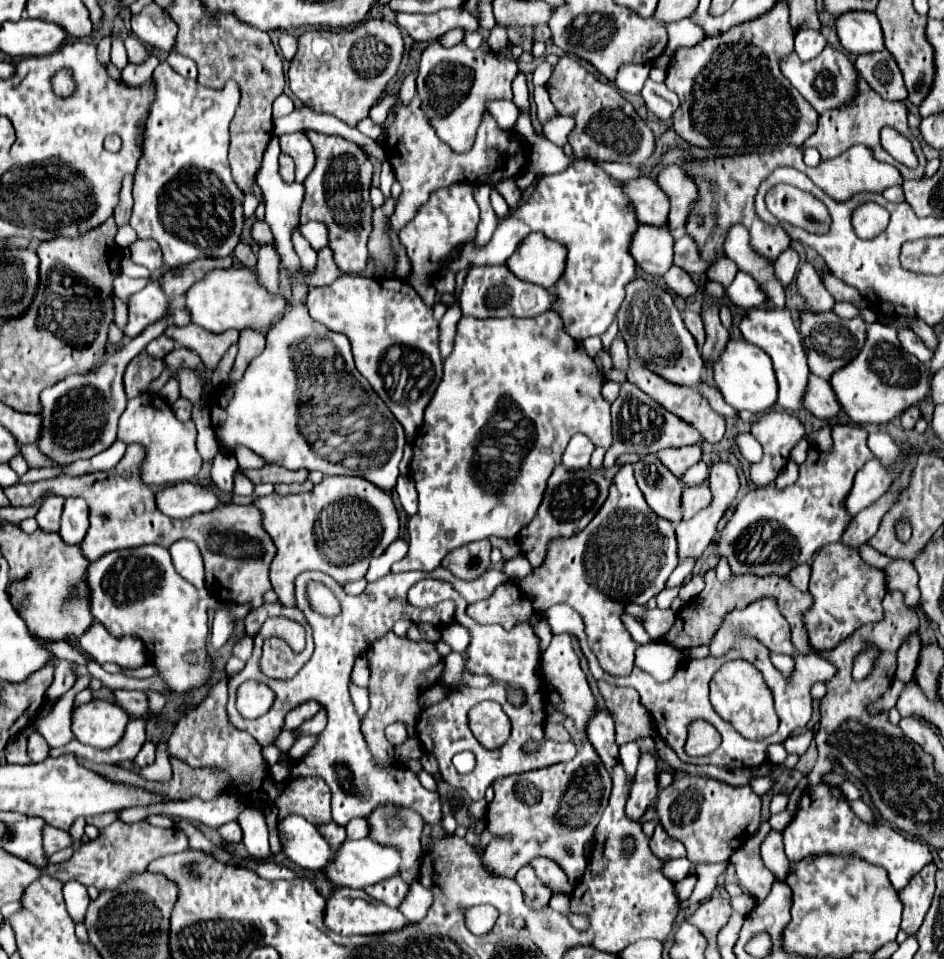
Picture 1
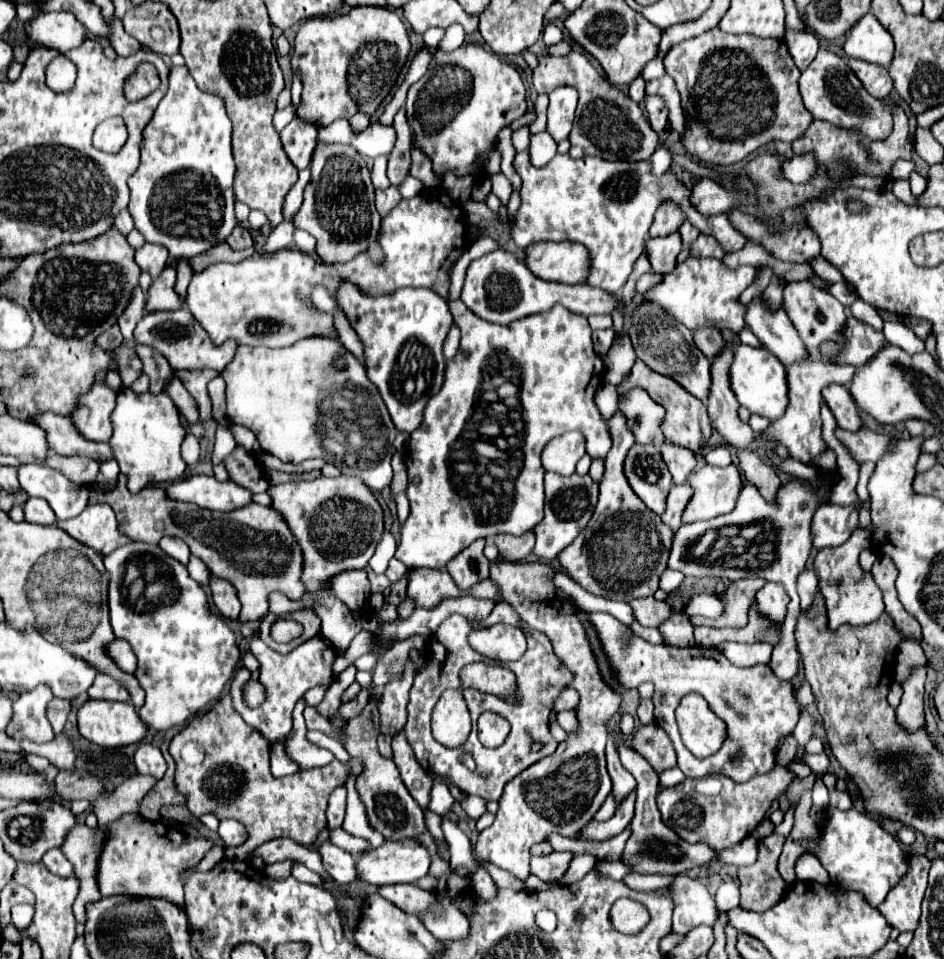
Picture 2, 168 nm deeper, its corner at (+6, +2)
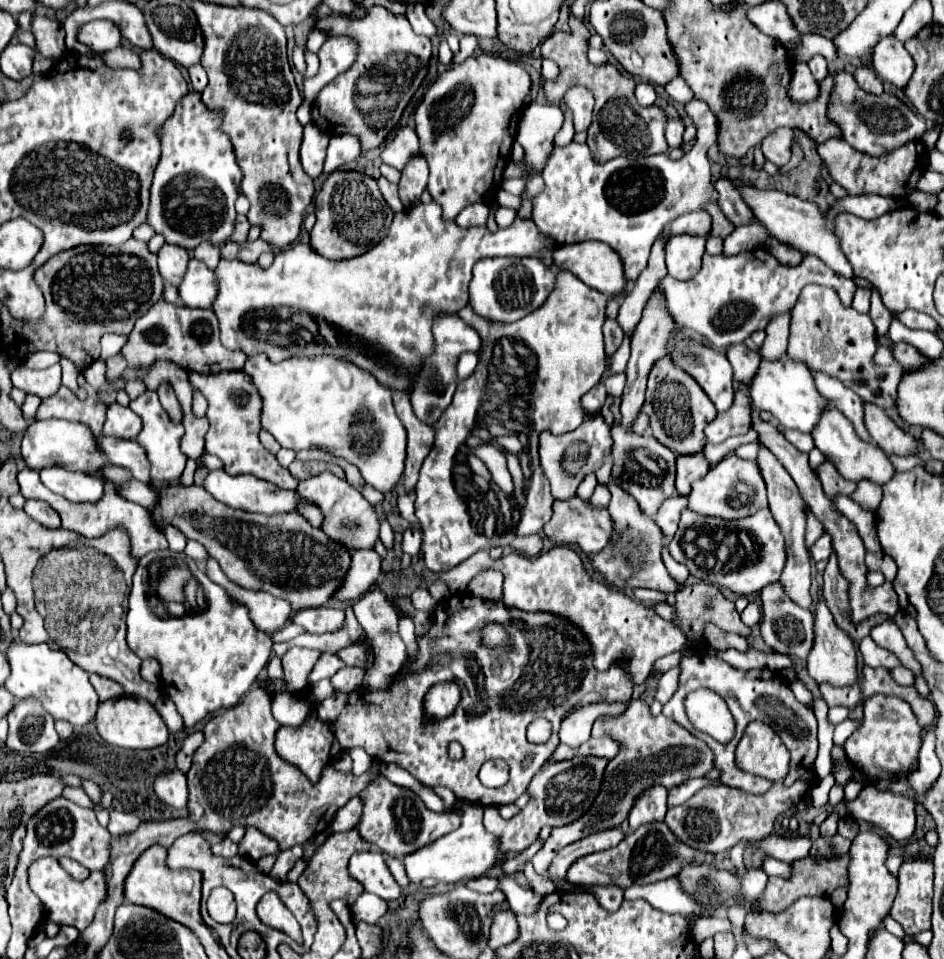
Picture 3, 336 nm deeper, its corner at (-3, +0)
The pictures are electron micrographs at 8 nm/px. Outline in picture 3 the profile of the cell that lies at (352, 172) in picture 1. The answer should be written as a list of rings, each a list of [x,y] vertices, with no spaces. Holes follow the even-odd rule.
[[[334,171],[316,195],[316,225],[310,233],[310,245],[326,259],[350,259],[378,245],[392,223],[392,209],[384,201],[376,179],[360,171]]]

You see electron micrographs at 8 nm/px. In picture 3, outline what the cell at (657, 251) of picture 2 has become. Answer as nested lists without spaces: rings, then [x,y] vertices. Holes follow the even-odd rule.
[[[674,235],[666,243],[666,265],[676,279],[690,279],[700,269],[706,239],[696,235]]]

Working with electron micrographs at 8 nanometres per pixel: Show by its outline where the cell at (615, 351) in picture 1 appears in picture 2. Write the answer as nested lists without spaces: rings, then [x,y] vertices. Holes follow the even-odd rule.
[[[601,329],[601,331],[593,331],[593,345],[599,357],[605,357],[605,353],[609,351],[609,345],[613,341],[615,331],[613,329]]]

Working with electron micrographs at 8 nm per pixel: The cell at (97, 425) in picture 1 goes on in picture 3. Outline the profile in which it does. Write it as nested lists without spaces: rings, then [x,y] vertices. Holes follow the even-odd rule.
[[[112,403],[108,407],[108,417],[106,417],[102,433],[120,437],[120,439],[134,439],[138,435],[140,427],[142,427],[142,421],[130,407]]]

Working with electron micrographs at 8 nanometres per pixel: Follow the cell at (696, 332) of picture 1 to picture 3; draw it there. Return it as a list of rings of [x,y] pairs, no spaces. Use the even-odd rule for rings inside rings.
[[[738,343],[738,345],[726,349],[726,357],[734,369],[734,381],[750,383],[760,365],[760,355]]]

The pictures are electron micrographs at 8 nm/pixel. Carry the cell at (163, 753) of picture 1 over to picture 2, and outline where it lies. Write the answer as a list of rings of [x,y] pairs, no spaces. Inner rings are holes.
[[[131,775],[123,785],[119,785],[111,795],[99,797],[93,803],[93,813],[99,817],[99,825],[121,819],[127,813],[137,813],[141,799],[155,785],[153,777]]]

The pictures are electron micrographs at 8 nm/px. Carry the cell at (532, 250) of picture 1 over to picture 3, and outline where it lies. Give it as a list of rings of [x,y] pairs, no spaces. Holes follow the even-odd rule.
[[[600,241],[562,245],[552,251],[556,267],[570,271],[588,287],[600,293],[618,293],[626,287],[620,257]]]

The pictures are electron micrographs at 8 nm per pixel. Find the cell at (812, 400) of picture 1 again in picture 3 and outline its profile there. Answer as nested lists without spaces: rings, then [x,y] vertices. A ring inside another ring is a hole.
[[[866,403],[864,423],[866,423],[866,429],[868,429],[872,441],[886,453],[910,455],[914,451],[916,439],[906,435],[880,407]]]

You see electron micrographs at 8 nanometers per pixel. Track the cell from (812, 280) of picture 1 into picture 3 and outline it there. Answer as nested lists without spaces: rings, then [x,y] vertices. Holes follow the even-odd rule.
[[[806,285],[802,289],[792,309],[792,321],[790,321],[788,355],[792,359],[804,361],[816,371],[834,375],[862,399],[882,409],[892,409],[900,377],[904,375],[904,367],[898,363],[890,367],[876,367],[872,363],[874,353],[876,353],[876,331],[872,329],[872,321],[868,315],[862,315],[852,307],[844,307],[836,291],[832,289],[820,285]]]

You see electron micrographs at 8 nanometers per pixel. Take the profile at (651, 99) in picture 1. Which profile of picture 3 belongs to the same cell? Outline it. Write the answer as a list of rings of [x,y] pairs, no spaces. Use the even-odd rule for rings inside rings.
[[[668,121],[666,125],[666,139],[670,147],[680,147],[682,145],[682,133],[684,133],[684,125],[680,121]]]

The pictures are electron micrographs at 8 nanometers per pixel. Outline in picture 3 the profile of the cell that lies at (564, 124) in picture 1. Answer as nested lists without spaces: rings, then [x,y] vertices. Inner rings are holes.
[[[570,87],[570,91],[566,91],[564,95],[564,101],[574,113],[574,129],[586,131],[590,125],[592,107],[594,107],[594,97],[590,95],[590,91],[586,91],[586,87]]]

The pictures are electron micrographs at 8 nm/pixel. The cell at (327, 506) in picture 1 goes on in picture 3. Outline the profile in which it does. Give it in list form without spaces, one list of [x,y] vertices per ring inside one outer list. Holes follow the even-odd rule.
[[[324,471],[316,477],[300,481],[296,491],[306,501],[322,509],[322,515],[324,515],[322,531],[330,539],[334,539],[334,543],[342,543],[342,547],[346,547],[350,553],[360,549],[374,549],[378,541],[378,531],[380,531],[380,517],[376,509],[348,481],[342,481],[334,477],[330,471]]]

